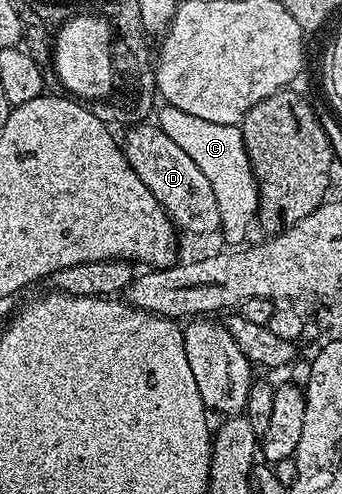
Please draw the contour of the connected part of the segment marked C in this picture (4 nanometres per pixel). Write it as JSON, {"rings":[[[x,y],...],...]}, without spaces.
{"rings":[[[167,106],[161,107],[158,126],[198,165],[198,170],[206,174],[210,186],[214,190],[214,198],[218,198],[220,211],[220,227],[225,245],[240,246],[248,236],[248,227],[257,223],[259,210],[259,186],[252,164],[247,156],[241,129],[234,124],[206,122],[206,118],[198,118],[195,114],[186,114],[186,110],[178,110]]]}

